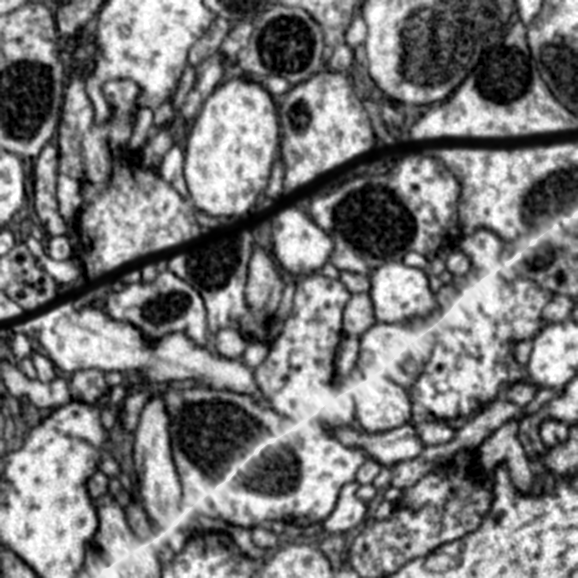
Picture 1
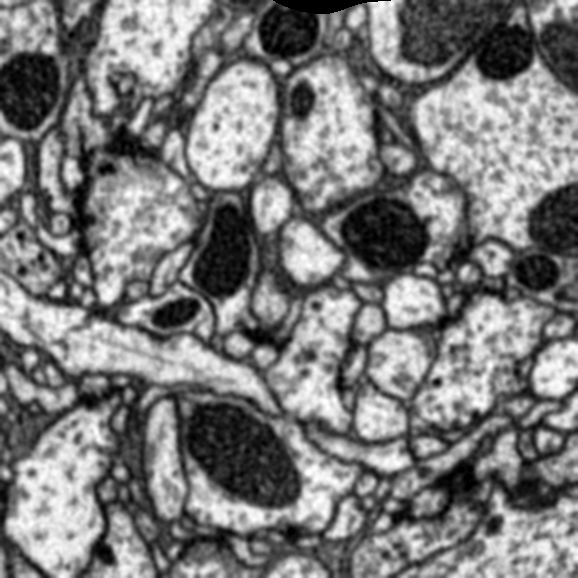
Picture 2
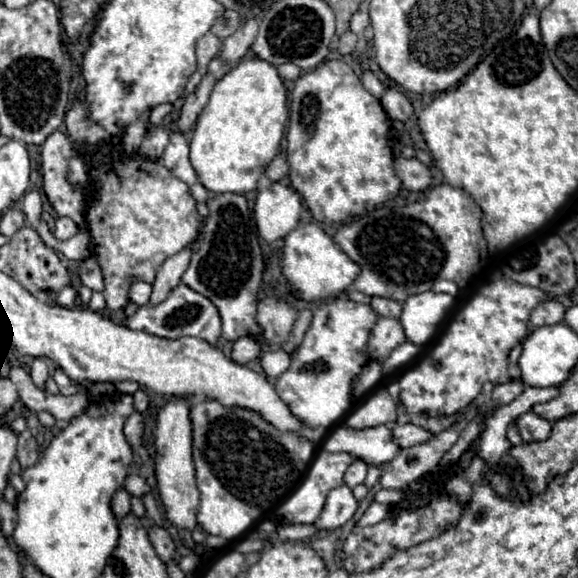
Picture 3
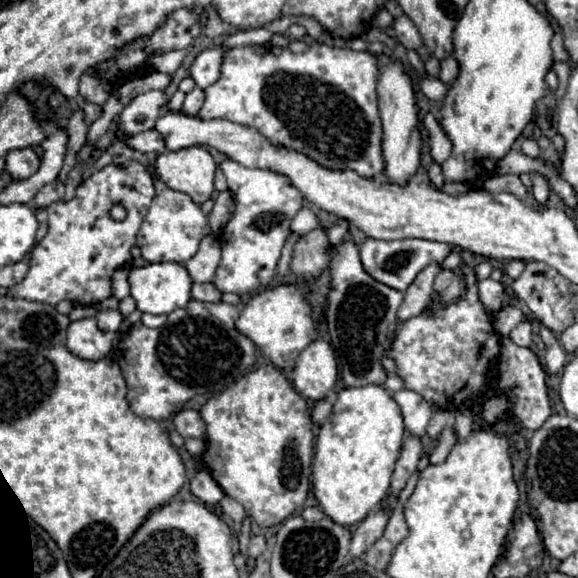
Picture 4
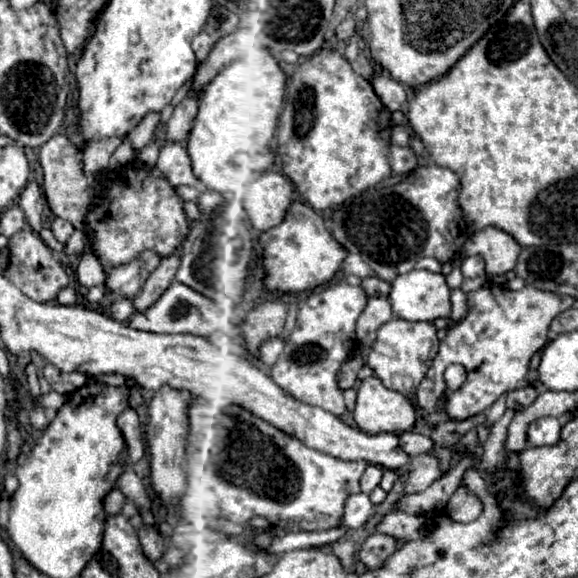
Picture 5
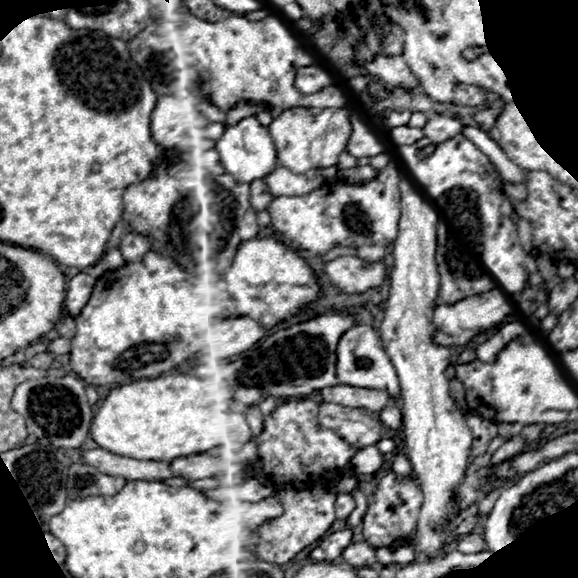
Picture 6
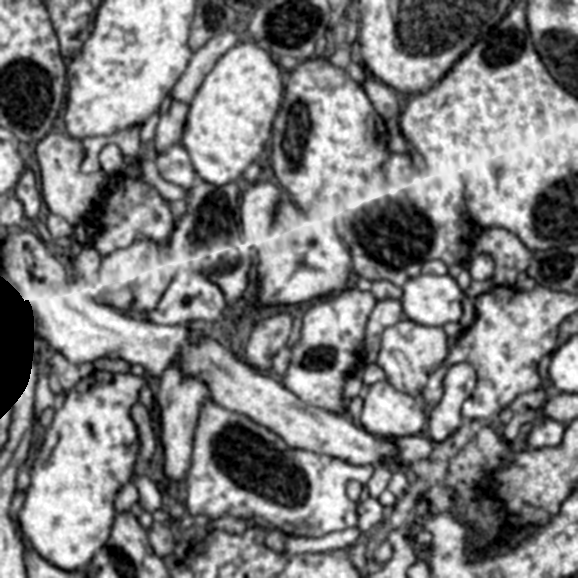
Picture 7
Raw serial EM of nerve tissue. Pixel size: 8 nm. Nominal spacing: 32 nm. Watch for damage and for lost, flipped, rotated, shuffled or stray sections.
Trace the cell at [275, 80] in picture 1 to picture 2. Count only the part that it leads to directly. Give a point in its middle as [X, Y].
[281, 67]

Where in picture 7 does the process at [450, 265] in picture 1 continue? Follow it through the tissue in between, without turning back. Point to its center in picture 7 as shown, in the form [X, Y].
[483, 268]

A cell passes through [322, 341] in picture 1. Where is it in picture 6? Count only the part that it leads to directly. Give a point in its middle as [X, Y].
[338, 213]

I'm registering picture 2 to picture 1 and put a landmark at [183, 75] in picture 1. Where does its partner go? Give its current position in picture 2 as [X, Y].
[186, 63]

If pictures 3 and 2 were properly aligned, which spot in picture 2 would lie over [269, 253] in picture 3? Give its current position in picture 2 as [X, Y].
[263, 247]

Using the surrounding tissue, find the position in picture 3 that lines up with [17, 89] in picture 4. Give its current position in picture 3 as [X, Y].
[531, 500]

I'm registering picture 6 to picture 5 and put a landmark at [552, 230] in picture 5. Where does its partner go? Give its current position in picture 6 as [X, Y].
[129, 80]

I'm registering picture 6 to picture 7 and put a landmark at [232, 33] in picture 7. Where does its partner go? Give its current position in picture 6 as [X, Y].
[89, 456]

